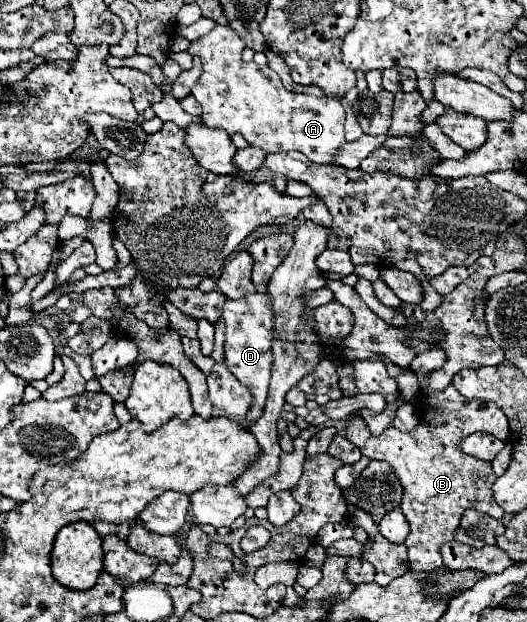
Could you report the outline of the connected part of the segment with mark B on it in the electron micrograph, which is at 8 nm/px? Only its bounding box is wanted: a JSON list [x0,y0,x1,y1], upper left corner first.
[345,374,511,572]

